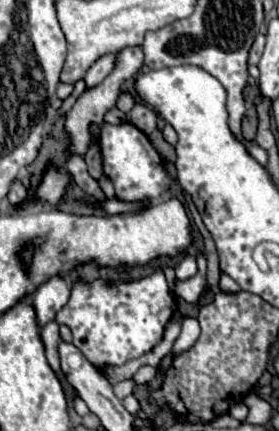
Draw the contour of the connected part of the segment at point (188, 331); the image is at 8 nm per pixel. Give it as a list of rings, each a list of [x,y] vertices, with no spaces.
[[[187,317],[187,319],[183,321],[181,335],[179,335],[179,339],[175,341],[171,353],[173,353],[173,355],[179,355],[179,353],[191,349],[191,345],[197,341],[197,337],[199,337],[199,323],[197,323],[197,319],[189,319],[189,317]]]

